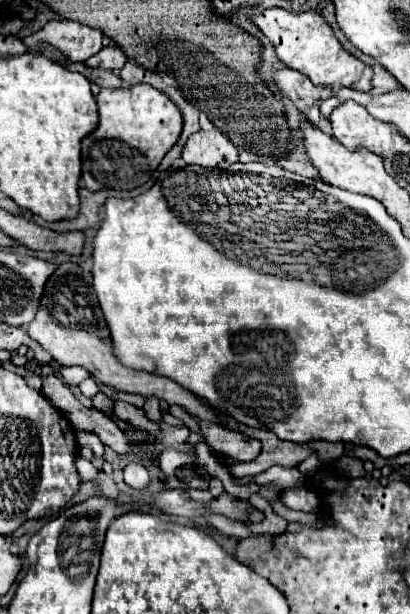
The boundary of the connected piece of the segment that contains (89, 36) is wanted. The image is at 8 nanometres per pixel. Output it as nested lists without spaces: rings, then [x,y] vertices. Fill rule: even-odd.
[[[53,19],[41,31],[32,33],[23,39],[27,47],[38,42],[47,42],[55,45],[67,59],[71,61],[87,61],[101,49],[103,33],[99,29],[85,27],[77,21]]]

